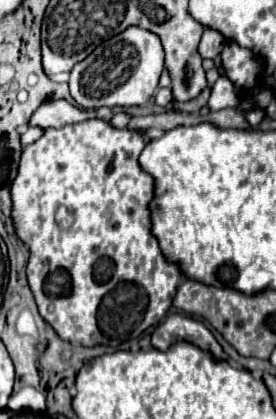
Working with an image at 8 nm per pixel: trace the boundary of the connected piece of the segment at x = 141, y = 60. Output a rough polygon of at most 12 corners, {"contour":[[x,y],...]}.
{"contour":[[141,27],[71,71],[83,109],[139,107],[157,91],[163,45]]}

